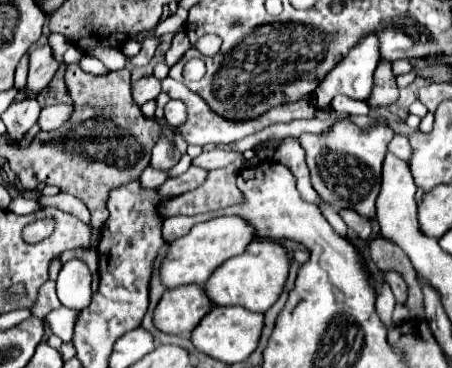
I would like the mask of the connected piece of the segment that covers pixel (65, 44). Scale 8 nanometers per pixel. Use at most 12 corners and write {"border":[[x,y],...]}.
{"border":[[52,33],[48,44],[55,60],[62,64],[71,42],[59,33]]}

